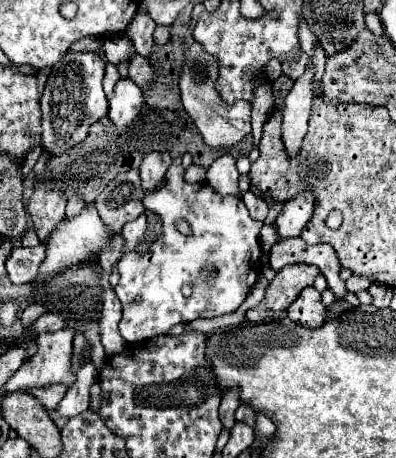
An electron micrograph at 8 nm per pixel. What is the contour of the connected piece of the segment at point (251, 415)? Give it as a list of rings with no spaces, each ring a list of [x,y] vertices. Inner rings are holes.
[[[241,403],[241,405],[237,407],[237,411],[235,411],[235,419],[237,419],[237,421],[241,419],[241,421],[245,421],[245,423],[249,423],[249,425],[253,427],[253,423],[255,423],[255,411],[249,409],[249,405],[243,405],[243,403]]]

